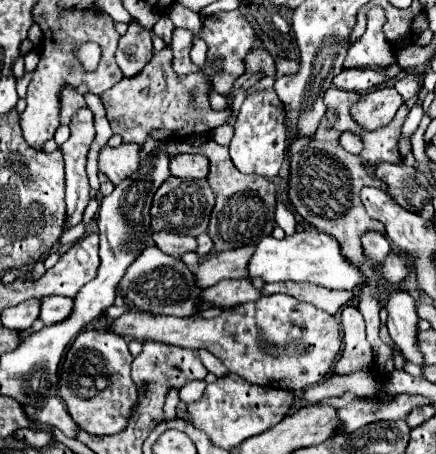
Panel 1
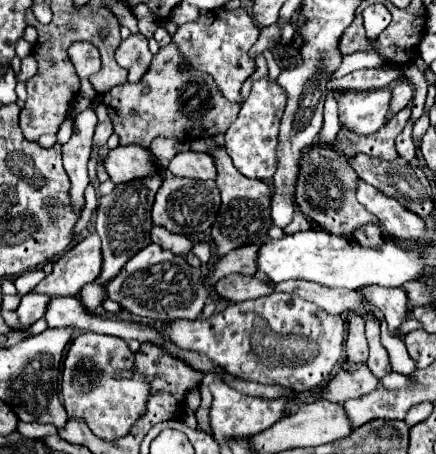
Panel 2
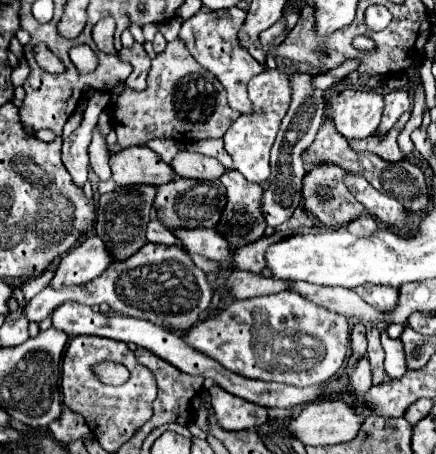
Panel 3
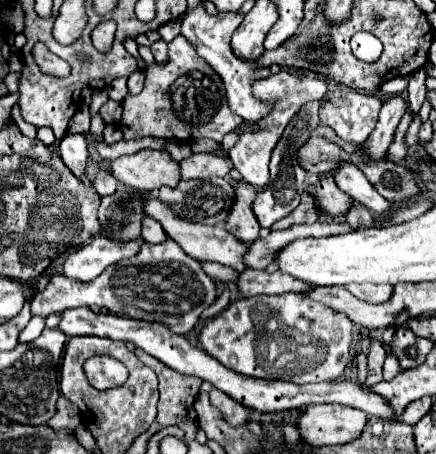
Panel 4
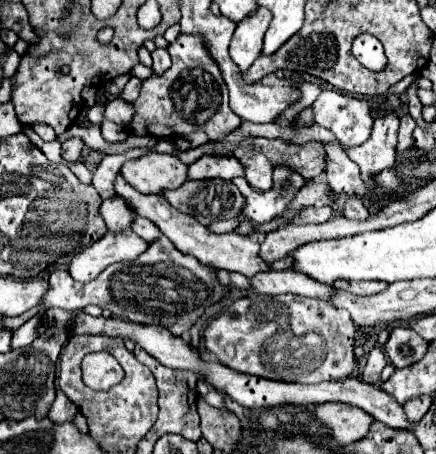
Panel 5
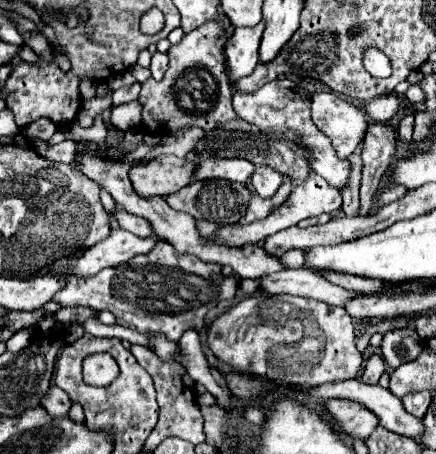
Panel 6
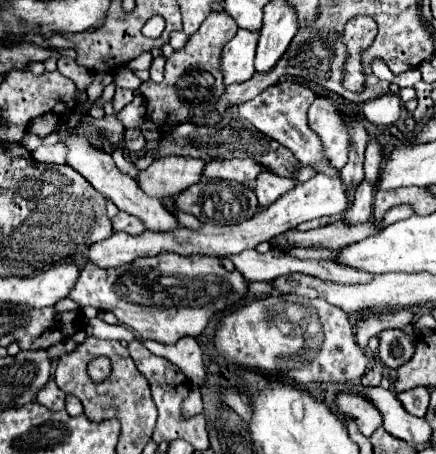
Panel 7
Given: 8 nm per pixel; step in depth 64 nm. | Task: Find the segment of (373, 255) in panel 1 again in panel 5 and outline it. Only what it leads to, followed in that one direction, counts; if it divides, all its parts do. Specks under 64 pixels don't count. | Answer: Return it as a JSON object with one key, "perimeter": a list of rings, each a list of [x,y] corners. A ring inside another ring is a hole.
{"perimeter":[[[348,196],[342,214],[344,214],[346,218],[350,218],[350,220],[366,220],[366,218],[370,216],[368,208],[364,206],[364,202],[362,202],[358,196]]]}

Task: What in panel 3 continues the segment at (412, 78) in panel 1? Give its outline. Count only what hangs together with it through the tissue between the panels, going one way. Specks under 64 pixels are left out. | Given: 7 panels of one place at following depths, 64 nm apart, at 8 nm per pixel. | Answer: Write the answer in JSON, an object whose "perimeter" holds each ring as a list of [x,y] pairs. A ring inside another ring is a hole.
{"perimeter":[[[392,90],[384,96],[384,114],[382,114],[382,122],[380,128],[374,132],[376,136],[386,136],[388,130],[396,124],[396,120],[410,110],[410,98],[406,90]]]}

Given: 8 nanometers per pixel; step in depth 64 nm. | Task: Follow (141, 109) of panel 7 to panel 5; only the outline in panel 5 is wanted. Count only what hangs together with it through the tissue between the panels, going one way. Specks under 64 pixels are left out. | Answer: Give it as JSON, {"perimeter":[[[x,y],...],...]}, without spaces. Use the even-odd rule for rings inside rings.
{"perimeter":[[[112,100],[112,102],[108,102],[104,116],[108,120],[112,120],[114,124],[126,128],[134,116],[134,108],[132,108],[132,104],[128,104],[124,100]]]}

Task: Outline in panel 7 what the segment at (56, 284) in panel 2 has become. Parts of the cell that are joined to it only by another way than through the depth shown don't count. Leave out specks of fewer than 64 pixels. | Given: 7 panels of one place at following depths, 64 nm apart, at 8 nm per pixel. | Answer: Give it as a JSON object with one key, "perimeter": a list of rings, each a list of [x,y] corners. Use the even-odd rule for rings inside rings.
{"perimeter":[[[316,174],[312,180],[304,184],[296,184],[296,188],[288,194],[284,194],[276,204],[272,204],[268,210],[258,212],[254,218],[242,222],[242,224],[230,224],[230,226],[216,226],[216,224],[204,224],[198,230],[190,228],[176,228],[174,232],[152,232],[146,230],[140,236],[128,236],[124,232],[114,232],[110,238],[96,242],[88,250],[88,260],[94,262],[100,268],[112,268],[112,266],[124,266],[130,264],[136,258],[144,256],[158,256],[164,252],[174,252],[178,256],[212,256],[212,258],[226,258],[232,254],[240,254],[248,248],[256,248],[260,242],[268,242],[278,234],[284,234],[288,230],[294,230],[298,224],[322,218],[322,216],[340,216],[348,208],[350,188],[344,188],[340,178],[330,178],[324,174]]]}

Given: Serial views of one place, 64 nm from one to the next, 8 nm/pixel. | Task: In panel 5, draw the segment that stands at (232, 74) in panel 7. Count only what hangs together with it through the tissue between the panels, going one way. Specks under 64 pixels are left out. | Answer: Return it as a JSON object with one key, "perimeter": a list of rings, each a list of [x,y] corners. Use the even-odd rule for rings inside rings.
{"perimeter":[[[258,8],[256,16],[244,20],[236,26],[236,32],[230,42],[230,56],[238,64],[240,72],[246,72],[248,66],[260,56],[262,52],[262,38],[272,20],[272,14],[266,8]]]}

